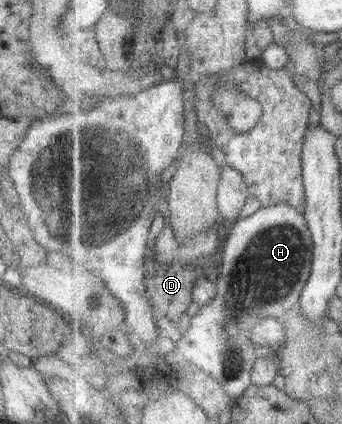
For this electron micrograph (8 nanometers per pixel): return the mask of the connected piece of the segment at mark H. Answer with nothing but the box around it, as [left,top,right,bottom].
[178,203,315,400]

